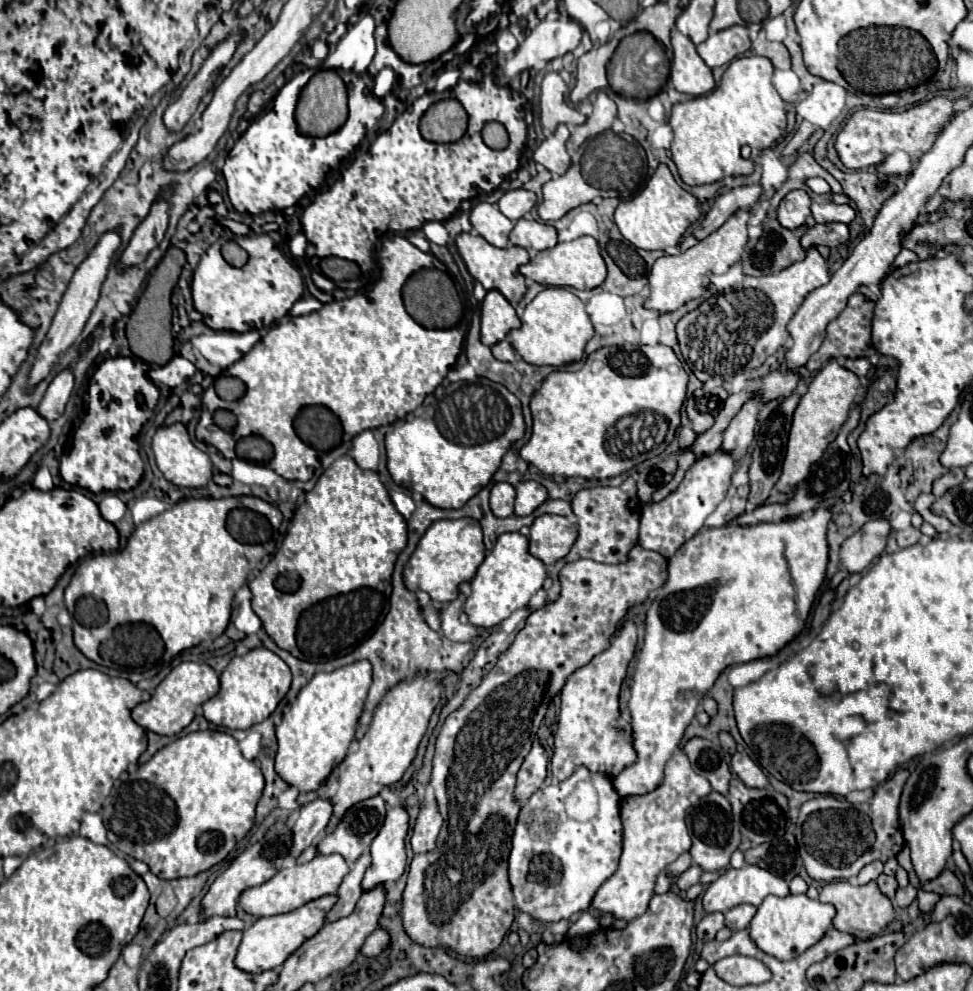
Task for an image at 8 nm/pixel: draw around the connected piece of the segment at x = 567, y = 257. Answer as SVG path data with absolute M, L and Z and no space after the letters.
M581 236L573 242L559 242L553 248L541 250L533 260L529 260L523 268L519 268L519 272L525 278L531 278L543 286L571 286L577 290L593 290L601 286L607 276L607 268L599 254L597 240L591 236Z

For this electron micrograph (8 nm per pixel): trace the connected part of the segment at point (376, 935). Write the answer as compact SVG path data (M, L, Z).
M377 928L373 934L369 934L361 952L371 952L371 956L379 956L383 950L387 950L387 944L391 944L391 936L387 936L383 928Z

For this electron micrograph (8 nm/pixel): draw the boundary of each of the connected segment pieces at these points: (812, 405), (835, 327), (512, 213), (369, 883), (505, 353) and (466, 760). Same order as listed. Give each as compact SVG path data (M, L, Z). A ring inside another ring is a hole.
M829 360L814 376L805 396L801 398L801 404L797 404L793 414L787 454L783 462L783 474L777 482L777 488L781 492L787 492L791 486L799 484L809 474L811 464L823 456L827 444L835 440L839 428L847 420L857 388L859 388L859 378L853 372L847 372L847 368L843 368L837 360Z
M861 292L853 294L847 302L847 308L829 322L827 326L827 336L821 344L821 348L811 356L811 360L805 364L809 372L817 372L829 358L857 358L857 356L867 356L869 360L877 362L879 354L871 344L871 318L873 318L873 300L867 300Z
M511 190L511 192L505 192L501 196L501 200L497 202L499 210L511 220L511 222L517 222L519 218L523 218L533 206L537 204L537 196L529 190Z
M403 804L393 806L387 812L385 824L371 844L373 862L365 872L363 890L375 888L379 882L395 882L407 864L405 836L409 832L409 814Z
M507 340L497 342L495 346L491 346L491 350L493 350L493 356L501 362L513 362L515 360L515 350Z
M635 544L627 564L599 564L577 560L565 564L561 574L561 596L529 614L525 628L515 642L499 656L497 666L469 694L465 704L453 712L437 738L431 786L443 816L443 828L433 854L415 854L403 892L403 926L411 940L421 946L447 946L463 956L481 958L493 952L513 922L513 892L507 876L511 836L517 824L521 802L515 800L515 776L531 750L539 724L545 718L549 702L563 690L567 676L589 664L593 656L611 646L623 618L633 606L653 600L655 592L667 580L667 558Z

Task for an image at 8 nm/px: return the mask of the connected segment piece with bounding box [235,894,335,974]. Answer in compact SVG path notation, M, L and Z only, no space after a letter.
M329 894L329 896L317 898L313 902L307 902L305 906L301 906L289 914L259 918L251 928L243 930L243 940L237 950L235 966L245 972L253 972L253 974L279 968L287 960L287 956L291 956L291 952L295 952L295 948L299 948L299 944L303 944L303 940L315 936L315 932L319 932L319 928L323 928L325 916L327 916L325 910L331 910L333 906L335 906L335 894Z

